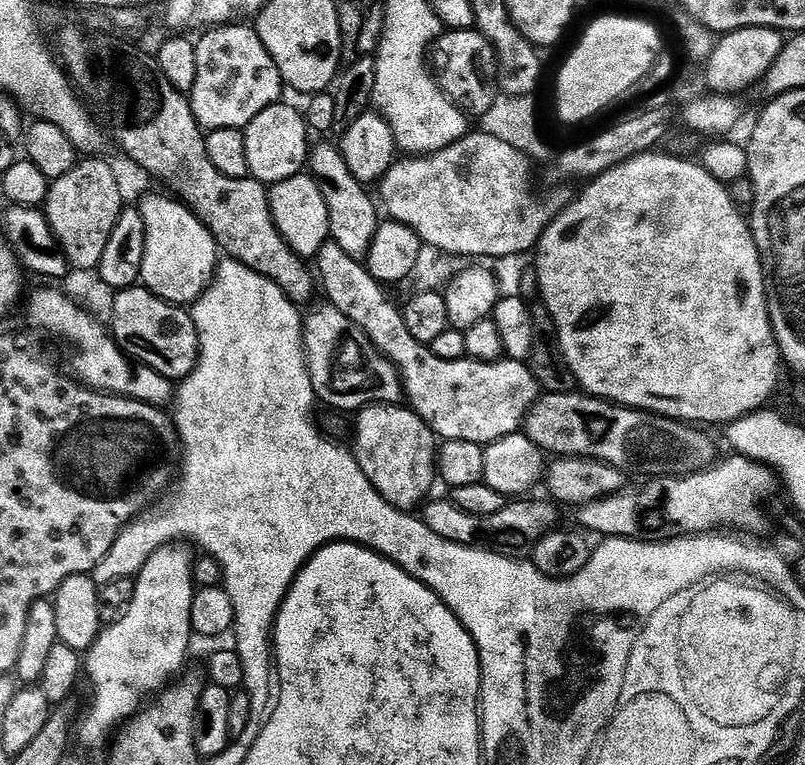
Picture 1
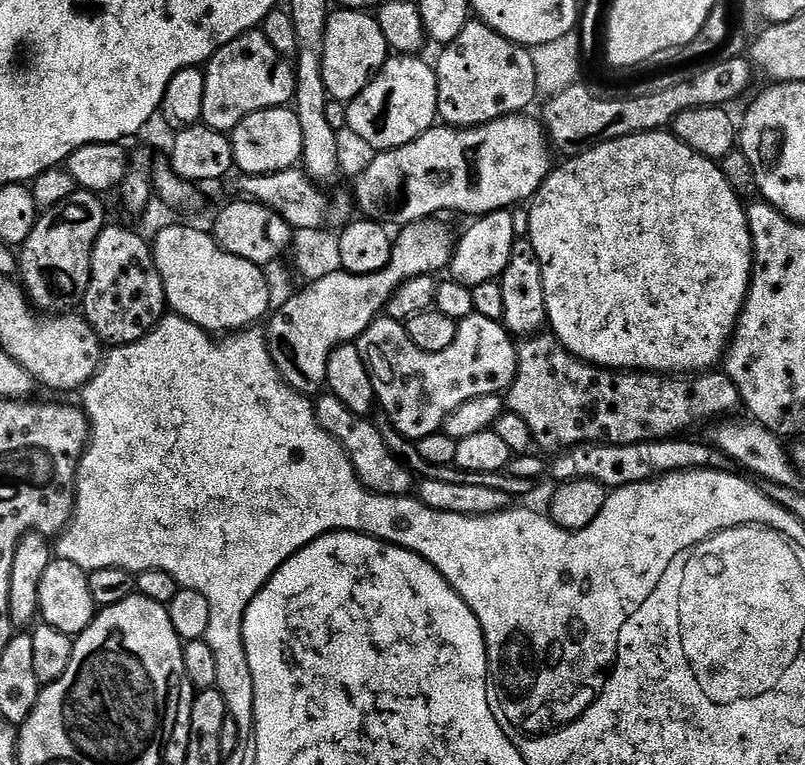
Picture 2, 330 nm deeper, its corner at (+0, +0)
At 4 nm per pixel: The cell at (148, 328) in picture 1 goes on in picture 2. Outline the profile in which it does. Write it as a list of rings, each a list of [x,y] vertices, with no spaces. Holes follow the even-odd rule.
[[[105,226],[101,230],[94,242],[90,280],[82,301],[82,315],[99,340],[108,346],[133,344],[156,329],[156,324],[166,315],[166,301],[162,278],[156,269],[156,259],[152,256],[152,245],[147,239],[144,241],[138,233],[128,228]]]

